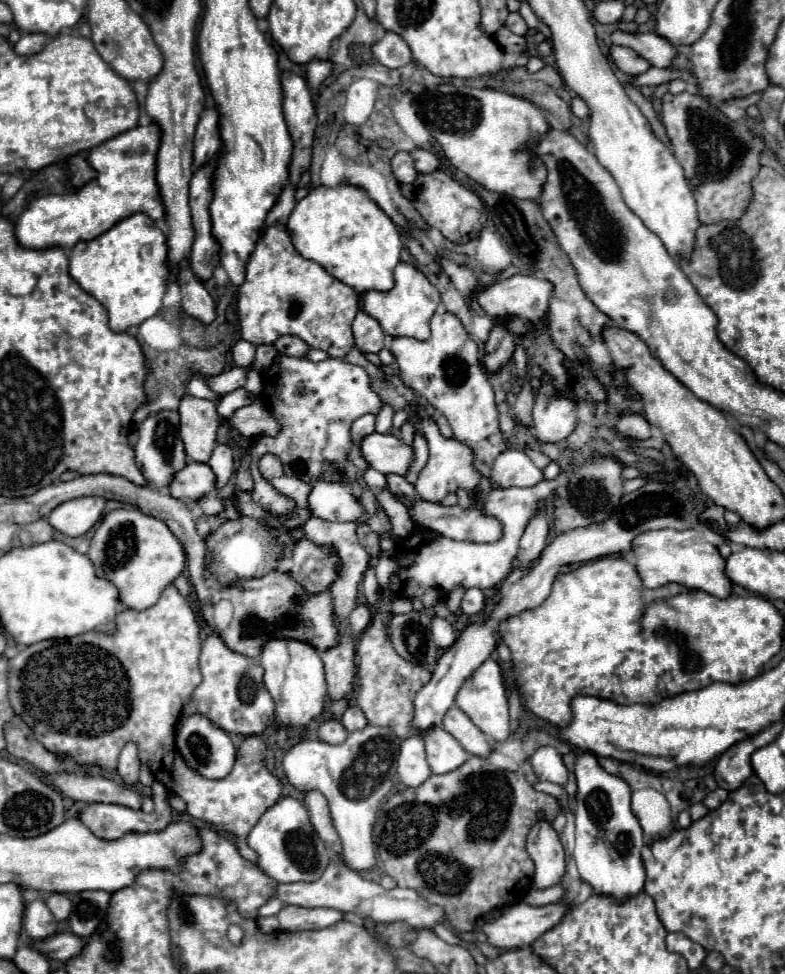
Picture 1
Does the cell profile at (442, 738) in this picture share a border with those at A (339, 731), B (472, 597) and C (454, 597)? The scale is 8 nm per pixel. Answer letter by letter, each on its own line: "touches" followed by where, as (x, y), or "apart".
A: apart
B: apart
C: apart

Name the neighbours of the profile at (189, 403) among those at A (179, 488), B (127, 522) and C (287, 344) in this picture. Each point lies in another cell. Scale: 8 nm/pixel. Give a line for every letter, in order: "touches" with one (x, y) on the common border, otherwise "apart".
A: touches (197, 462)
B: apart
C: apart

